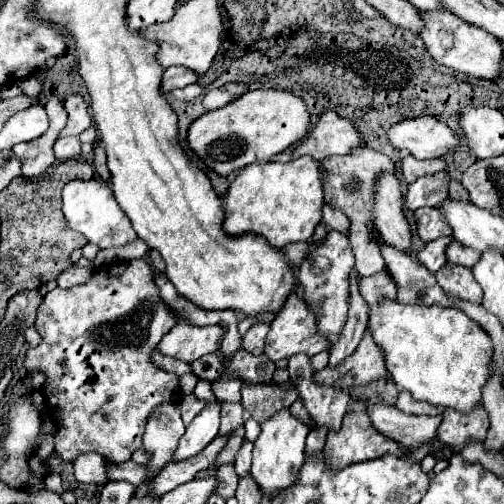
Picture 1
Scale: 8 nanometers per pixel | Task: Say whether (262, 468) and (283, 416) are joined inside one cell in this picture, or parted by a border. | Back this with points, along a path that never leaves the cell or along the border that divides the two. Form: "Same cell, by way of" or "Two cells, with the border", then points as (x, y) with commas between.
Same cell, by way of (276, 449)

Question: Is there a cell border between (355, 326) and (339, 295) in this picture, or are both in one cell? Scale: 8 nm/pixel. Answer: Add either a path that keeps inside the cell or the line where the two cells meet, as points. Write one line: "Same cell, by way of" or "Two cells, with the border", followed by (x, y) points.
Two cells, with the border (331, 346), (337, 341), (348, 318), (349, 274), (354, 269)

